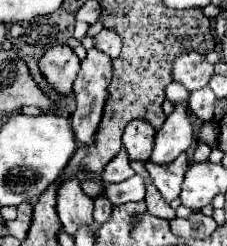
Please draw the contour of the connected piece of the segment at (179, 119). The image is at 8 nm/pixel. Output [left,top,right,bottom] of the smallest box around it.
[150,102,194,164]

